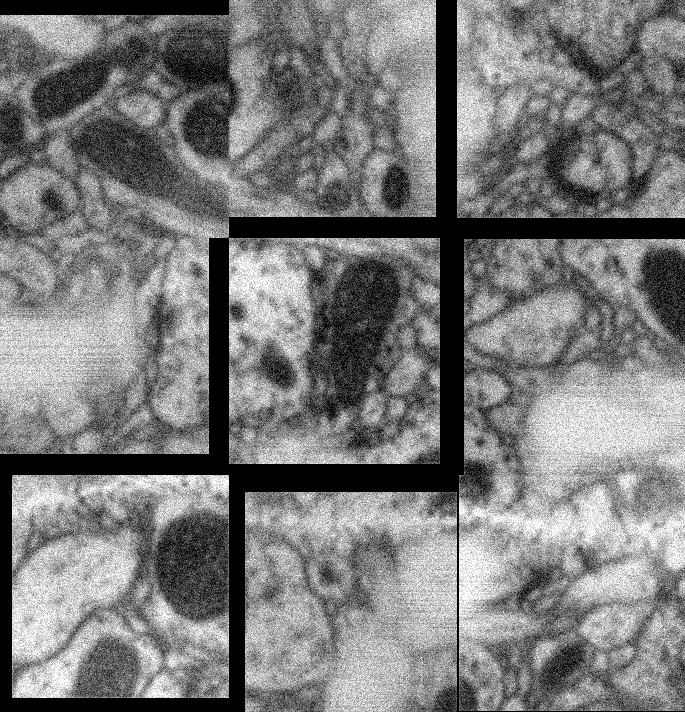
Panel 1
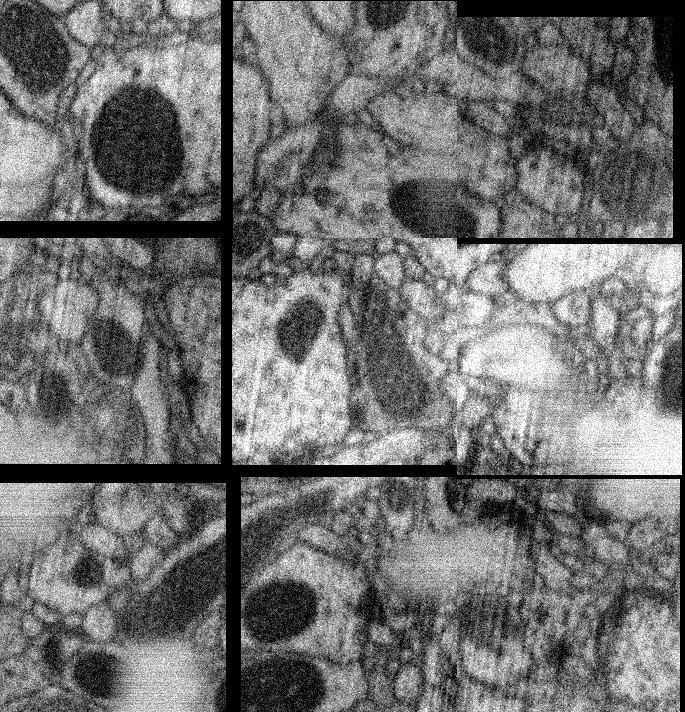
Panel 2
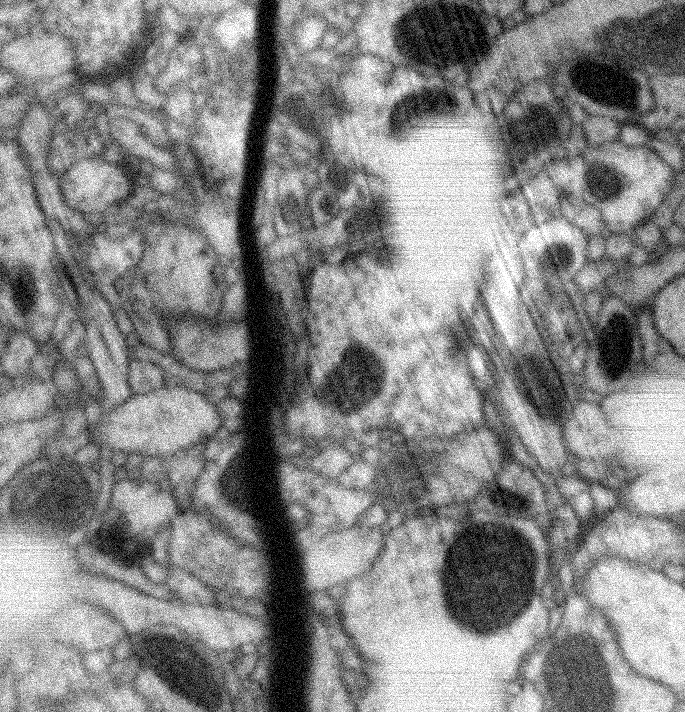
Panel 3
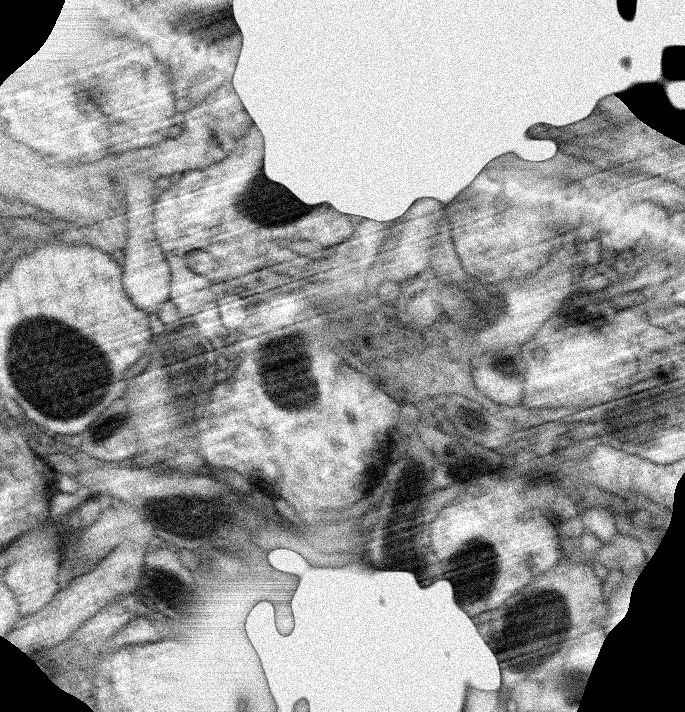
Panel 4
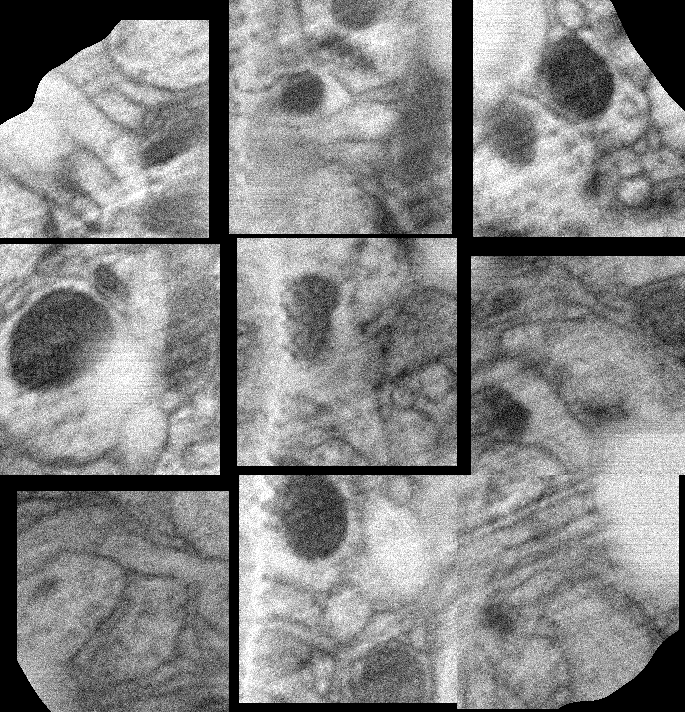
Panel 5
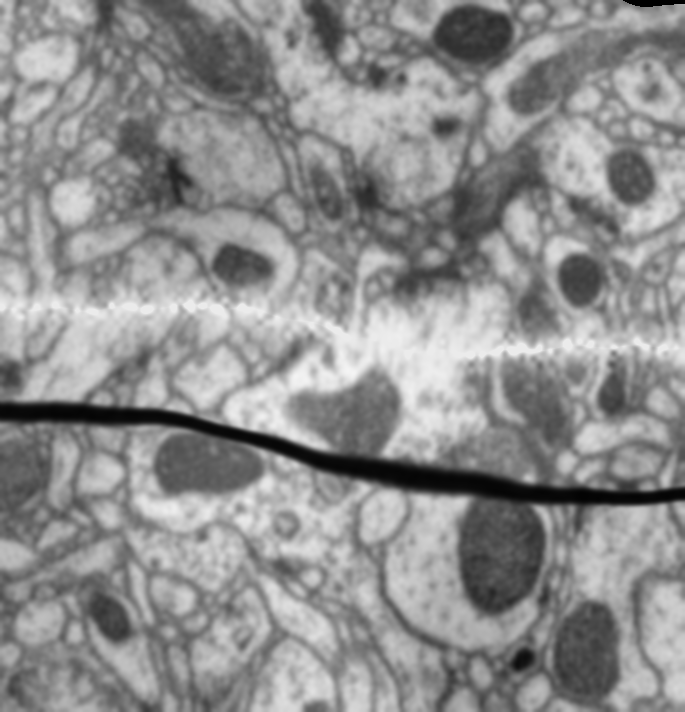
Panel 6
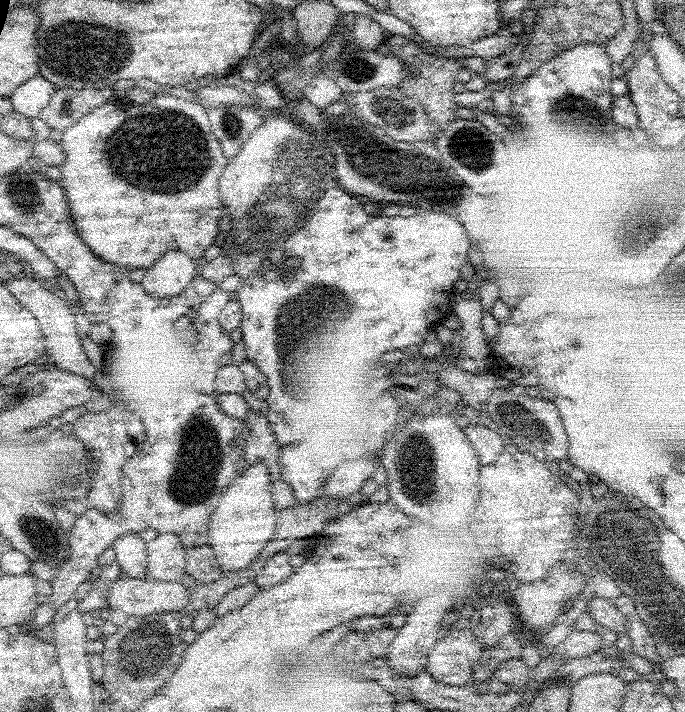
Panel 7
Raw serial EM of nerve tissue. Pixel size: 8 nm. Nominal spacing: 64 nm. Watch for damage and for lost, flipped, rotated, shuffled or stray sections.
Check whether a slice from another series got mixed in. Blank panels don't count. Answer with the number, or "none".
none

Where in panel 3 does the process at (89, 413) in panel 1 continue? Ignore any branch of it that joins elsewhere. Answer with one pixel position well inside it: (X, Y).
(588, 434)

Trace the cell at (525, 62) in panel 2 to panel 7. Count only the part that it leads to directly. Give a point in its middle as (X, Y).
(11, 600)

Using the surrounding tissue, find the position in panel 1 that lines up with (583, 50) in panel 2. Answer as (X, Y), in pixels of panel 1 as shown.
(651, 639)

